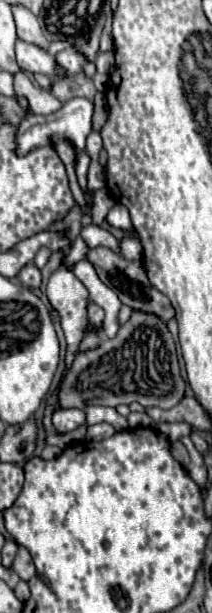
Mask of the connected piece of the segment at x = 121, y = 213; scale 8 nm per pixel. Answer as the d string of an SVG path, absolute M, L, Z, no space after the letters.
M119 203L109 211L107 221L109 221L113 227L121 229L121 231L127 231L127 233L133 233L133 231L135 231L135 229L133 229L133 223L131 223L131 217L129 217L127 207L123 207L123 205L119 205Z

